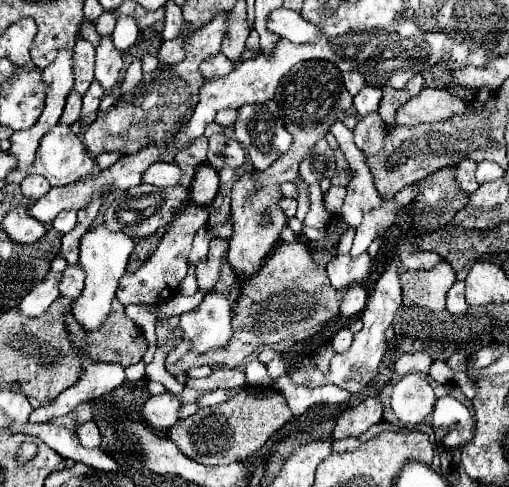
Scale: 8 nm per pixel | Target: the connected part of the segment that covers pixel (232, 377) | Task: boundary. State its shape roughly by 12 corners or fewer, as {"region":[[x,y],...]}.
{"region":[[214,369],[204,379],[188,377],[196,391],[220,387],[240,389],[246,385],[242,369]]}

